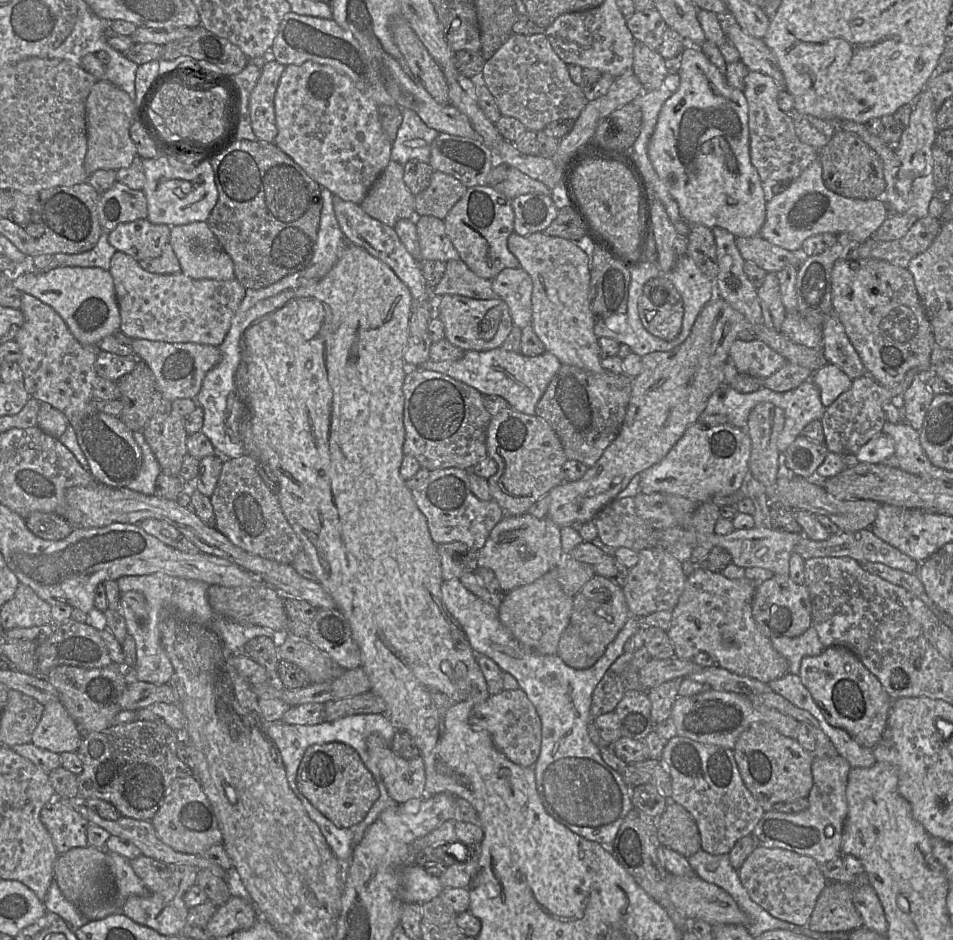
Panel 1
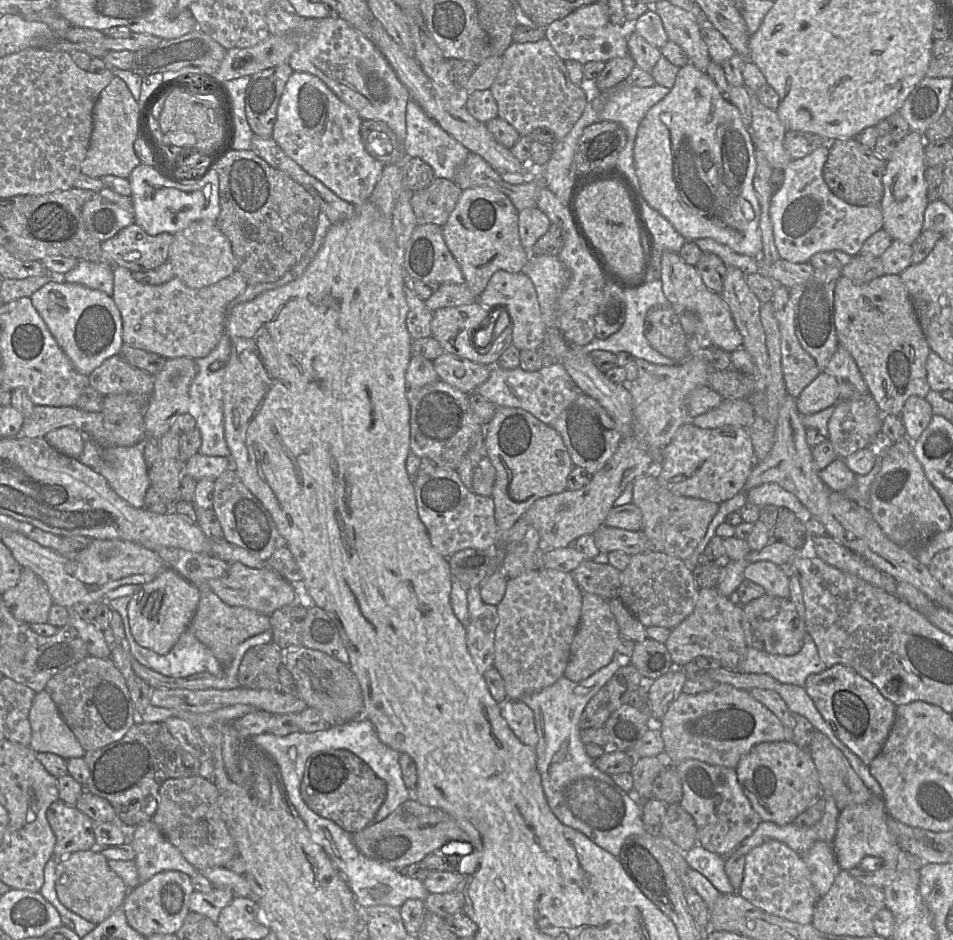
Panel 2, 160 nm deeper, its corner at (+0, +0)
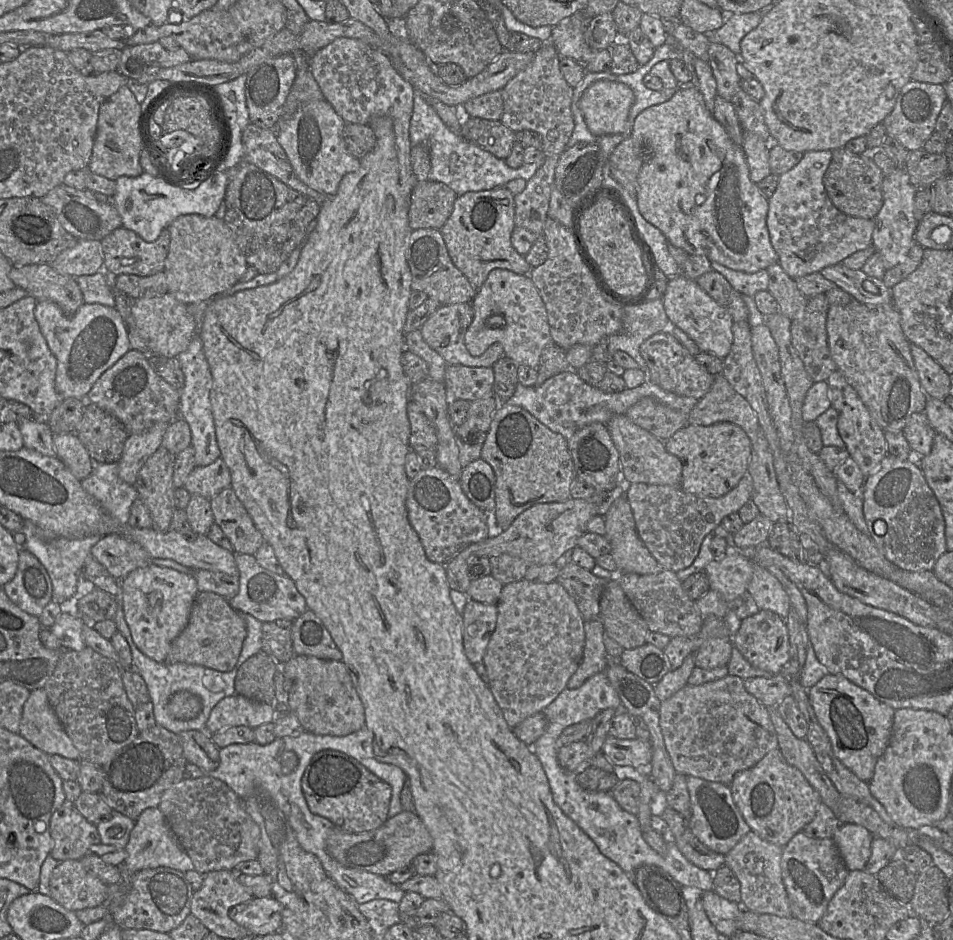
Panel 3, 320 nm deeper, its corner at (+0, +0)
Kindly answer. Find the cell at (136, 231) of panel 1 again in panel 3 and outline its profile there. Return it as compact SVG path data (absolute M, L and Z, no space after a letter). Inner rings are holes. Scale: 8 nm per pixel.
M119 227L101 240L103 250L103 270L106 274L131 274L151 276L164 270L170 245L170 232L166 228L154 242L146 242L137 233Z

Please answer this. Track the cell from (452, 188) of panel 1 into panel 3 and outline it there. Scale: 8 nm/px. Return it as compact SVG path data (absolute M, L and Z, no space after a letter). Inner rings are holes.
M429 179L416 182L410 194L410 228L441 230L453 211L457 197L458 195L442 182Z

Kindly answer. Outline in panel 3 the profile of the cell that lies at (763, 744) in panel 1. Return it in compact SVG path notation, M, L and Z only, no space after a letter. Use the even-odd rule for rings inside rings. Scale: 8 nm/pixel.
M779 748L768 752L754 767L738 772L731 784L735 804L753 832L784 847L815 817L822 802L804 775L790 765Z

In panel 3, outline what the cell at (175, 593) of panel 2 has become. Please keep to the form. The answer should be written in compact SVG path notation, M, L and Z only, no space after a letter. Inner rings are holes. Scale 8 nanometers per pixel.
M150 562L120 581L124 617L137 648L149 658L164 662L171 645L188 624L192 605L199 593L192 575Z

